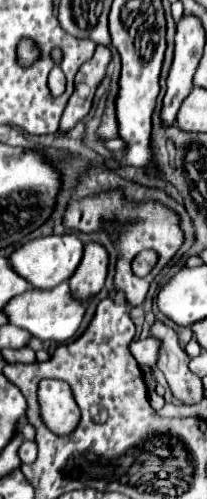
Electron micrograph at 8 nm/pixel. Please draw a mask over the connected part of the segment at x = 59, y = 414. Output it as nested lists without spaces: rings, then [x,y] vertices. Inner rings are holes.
[[[41,380],[37,400],[45,426],[55,434],[69,434],[79,422],[79,408],[67,382]]]

